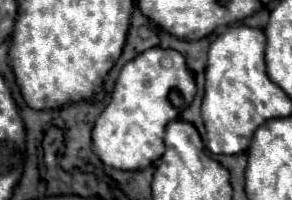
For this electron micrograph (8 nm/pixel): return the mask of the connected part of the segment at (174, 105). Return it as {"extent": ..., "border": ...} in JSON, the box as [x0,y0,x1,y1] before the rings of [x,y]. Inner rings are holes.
{"extent":[92,47,196,169],"border":[[[152,47],[140,55],[136,55],[132,61],[128,61],[114,87],[114,95],[110,99],[110,105],[104,109],[104,113],[96,119],[96,125],[92,129],[92,149],[94,153],[110,167],[116,169],[144,169],[150,163],[154,163],[164,151],[164,127],[172,121],[178,119],[180,113],[192,103],[196,95],[196,83],[194,75],[186,67],[184,57],[174,51],[174,49],[162,49],[162,47]]]}

